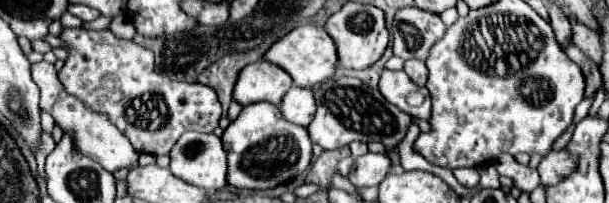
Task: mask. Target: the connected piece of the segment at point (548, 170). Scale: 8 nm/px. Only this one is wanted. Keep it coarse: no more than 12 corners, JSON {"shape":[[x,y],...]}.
{"shape":[[570,151],[546,155],[538,165],[544,187],[578,169]]}

